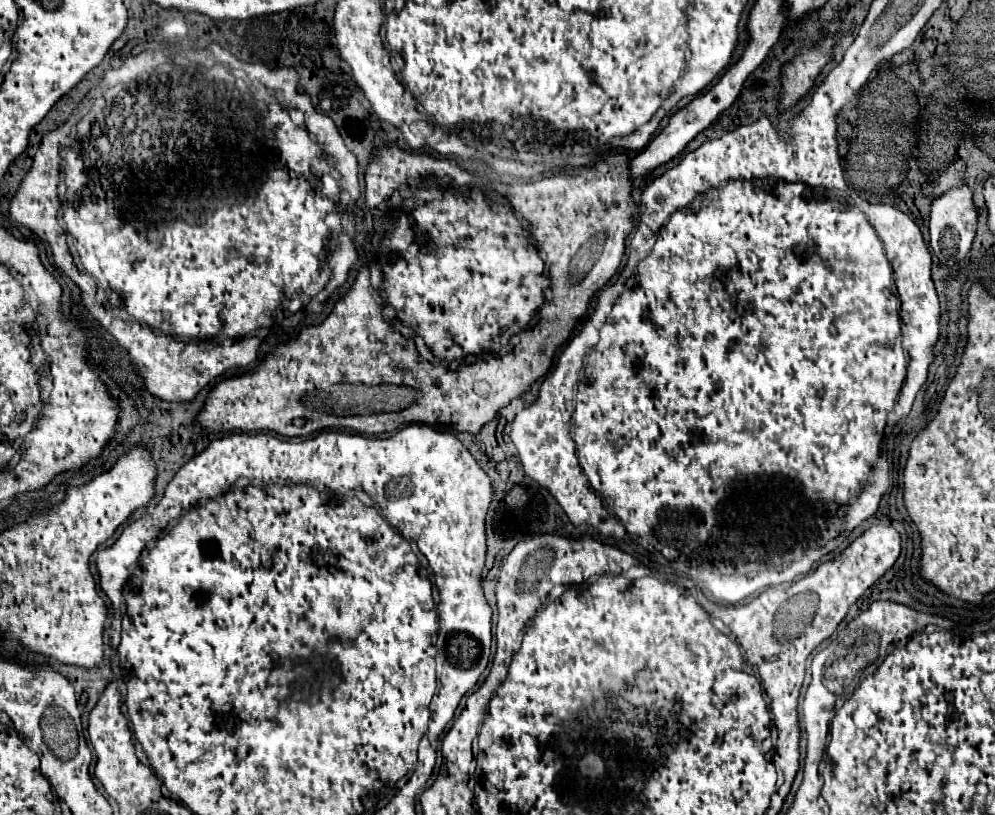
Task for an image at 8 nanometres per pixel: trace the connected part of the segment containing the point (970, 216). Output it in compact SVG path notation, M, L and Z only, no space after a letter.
M960 184L956 188L940 194L930 208L930 246L942 264L954 266L966 258L966 252L972 246L976 234L978 212L972 202L972 188L968 184Z

